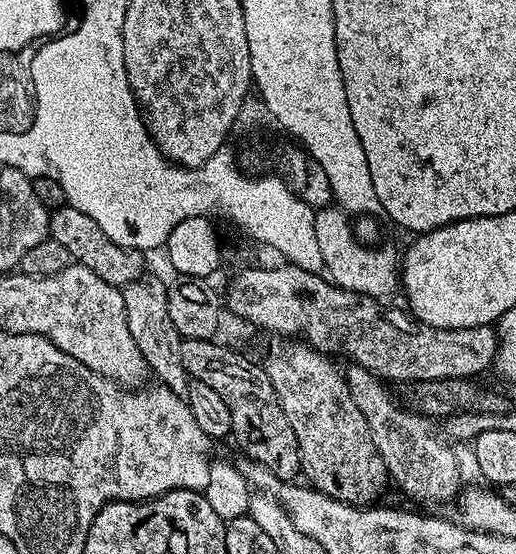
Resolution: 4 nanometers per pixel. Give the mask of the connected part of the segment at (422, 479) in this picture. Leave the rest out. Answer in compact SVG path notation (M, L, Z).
M350 364L350 367L345 367L344 373L352 400L356 400L360 412L364 412L368 420L372 444L376 444L376 452L380 452L384 460L389 481L393 485L395 482L414 502L423 502L426 506L453 503L463 489L464 481L458 471L458 458L453 448L445 446L441 436L434 431L435 423L423 414L409 410L396 400L395 395L393 398L391 387L363 366Z

